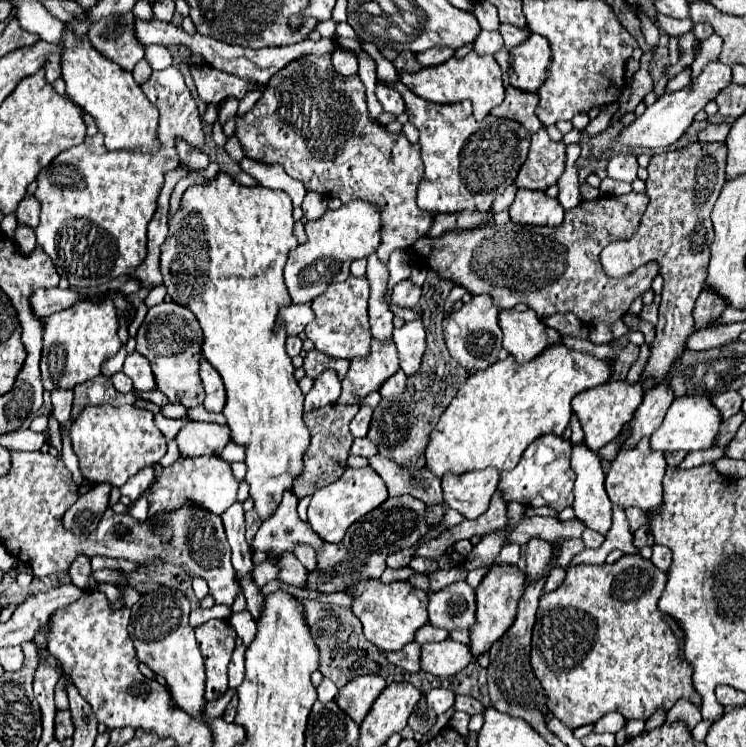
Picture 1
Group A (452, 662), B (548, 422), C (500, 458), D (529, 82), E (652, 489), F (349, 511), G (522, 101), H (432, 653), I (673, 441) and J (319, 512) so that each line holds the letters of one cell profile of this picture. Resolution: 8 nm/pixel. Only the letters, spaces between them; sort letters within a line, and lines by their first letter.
A H
B C
D
E
F J
G
I

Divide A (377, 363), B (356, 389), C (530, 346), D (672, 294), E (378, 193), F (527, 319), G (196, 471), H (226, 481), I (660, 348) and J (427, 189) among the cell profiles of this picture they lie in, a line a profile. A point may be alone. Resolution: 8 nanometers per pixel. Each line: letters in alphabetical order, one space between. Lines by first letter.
A B
C F
D I
E
G H
J

